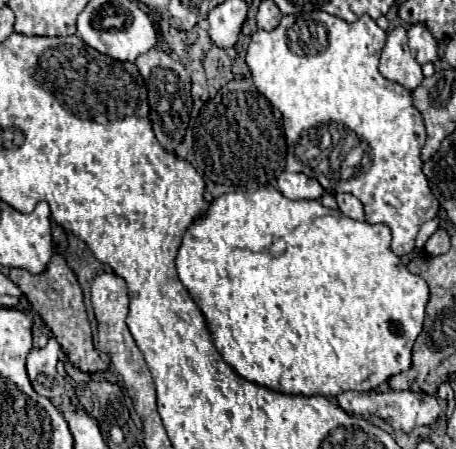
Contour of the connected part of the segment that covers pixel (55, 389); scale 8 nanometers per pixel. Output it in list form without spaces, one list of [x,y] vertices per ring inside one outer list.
[[[49,338],[49,344],[39,350],[31,350],[27,356],[27,372],[29,380],[37,394],[45,398],[59,398],[65,392],[65,378],[55,370],[57,356],[61,346],[55,338]]]

